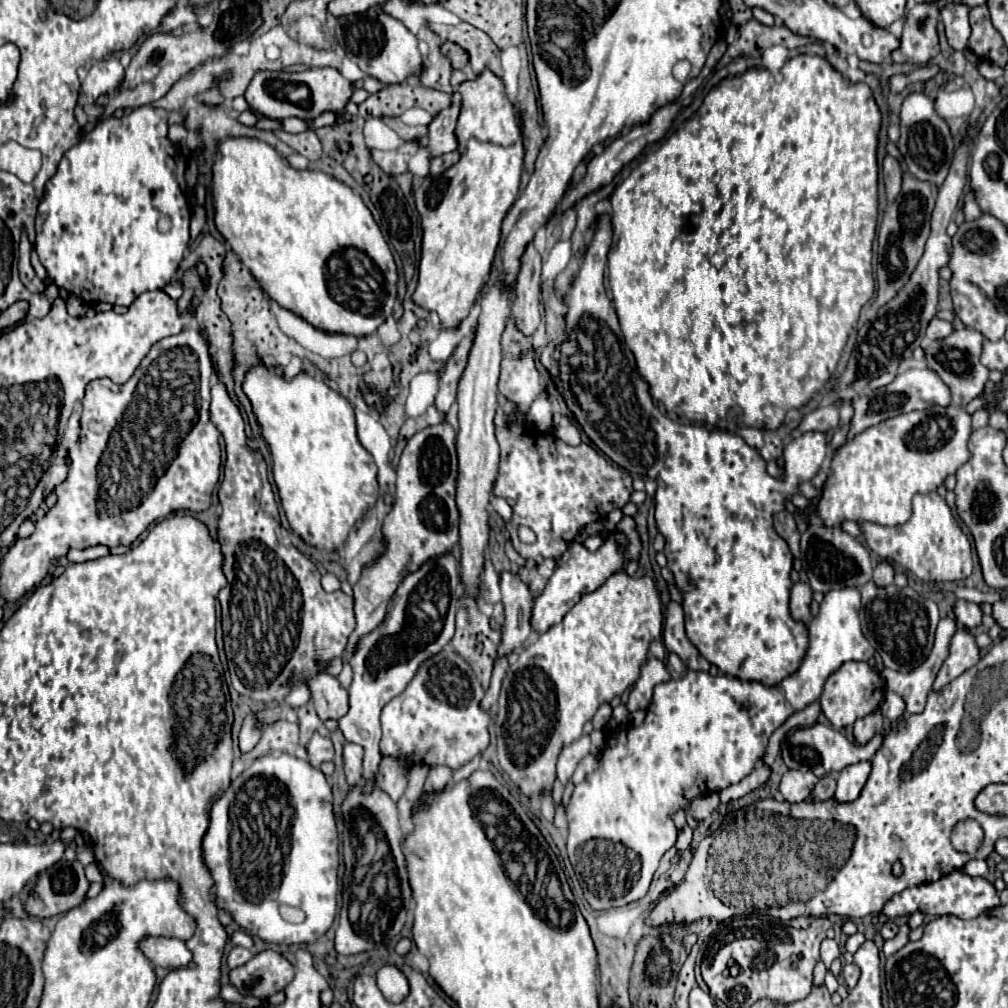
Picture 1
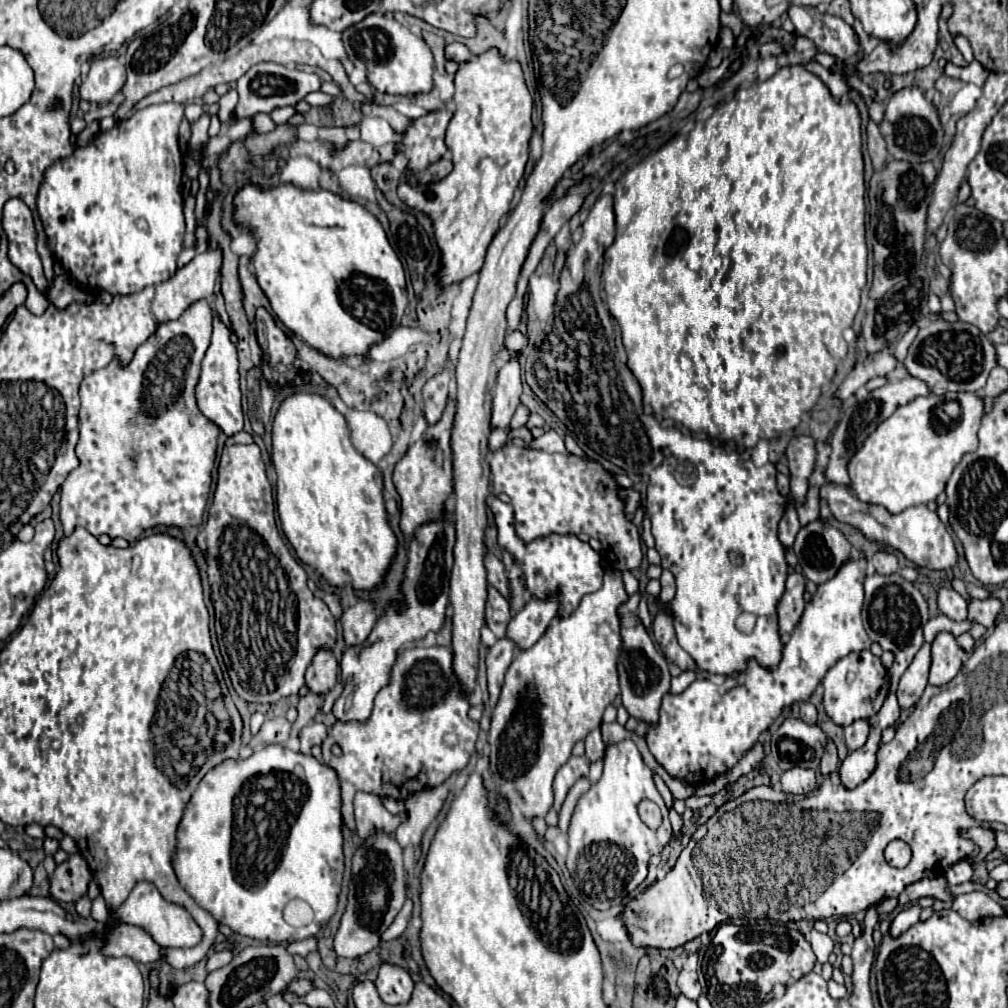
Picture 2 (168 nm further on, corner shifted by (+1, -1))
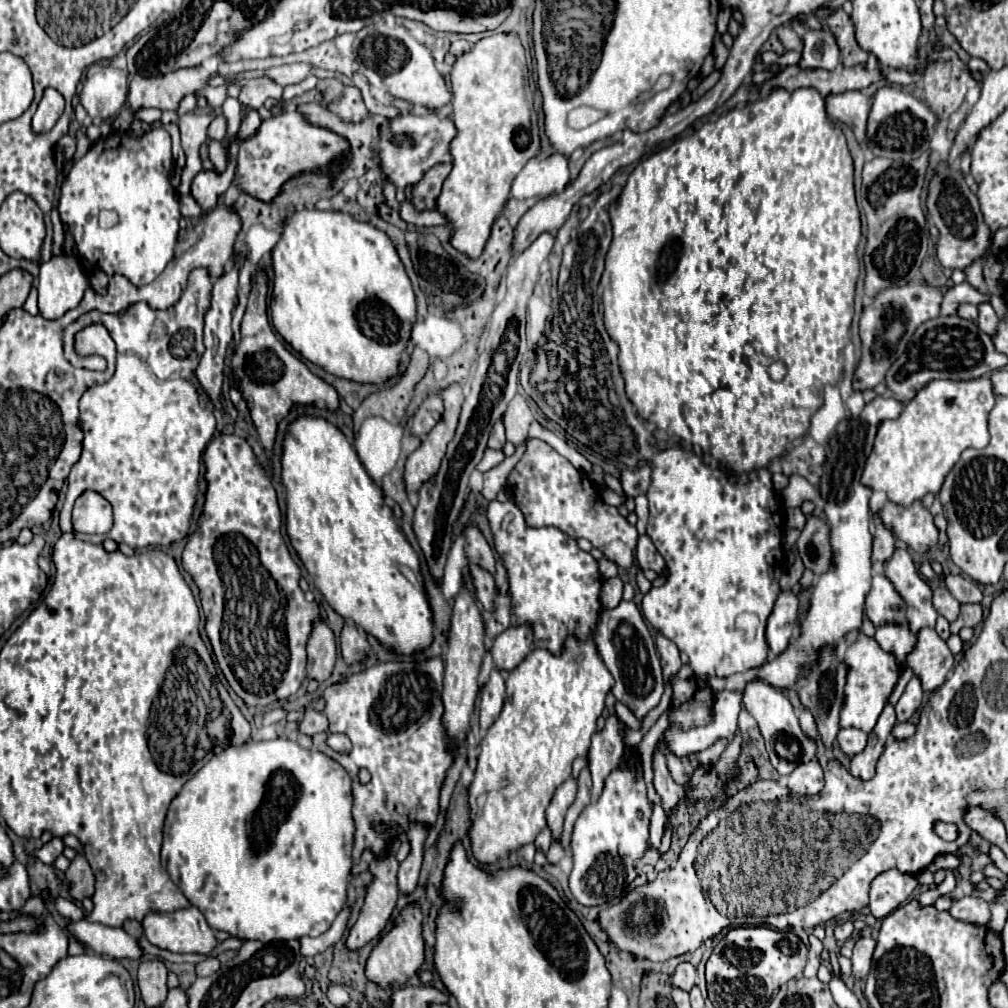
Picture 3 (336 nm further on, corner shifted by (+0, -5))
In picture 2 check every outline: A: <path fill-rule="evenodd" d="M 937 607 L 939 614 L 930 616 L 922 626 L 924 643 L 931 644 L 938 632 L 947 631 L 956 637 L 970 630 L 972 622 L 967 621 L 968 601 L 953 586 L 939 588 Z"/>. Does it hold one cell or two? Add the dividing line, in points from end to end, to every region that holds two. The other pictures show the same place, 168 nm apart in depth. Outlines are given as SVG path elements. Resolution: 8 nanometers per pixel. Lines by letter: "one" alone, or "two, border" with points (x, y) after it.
A: two, border (939, 613), (944, 613), (957, 621), (966, 620)

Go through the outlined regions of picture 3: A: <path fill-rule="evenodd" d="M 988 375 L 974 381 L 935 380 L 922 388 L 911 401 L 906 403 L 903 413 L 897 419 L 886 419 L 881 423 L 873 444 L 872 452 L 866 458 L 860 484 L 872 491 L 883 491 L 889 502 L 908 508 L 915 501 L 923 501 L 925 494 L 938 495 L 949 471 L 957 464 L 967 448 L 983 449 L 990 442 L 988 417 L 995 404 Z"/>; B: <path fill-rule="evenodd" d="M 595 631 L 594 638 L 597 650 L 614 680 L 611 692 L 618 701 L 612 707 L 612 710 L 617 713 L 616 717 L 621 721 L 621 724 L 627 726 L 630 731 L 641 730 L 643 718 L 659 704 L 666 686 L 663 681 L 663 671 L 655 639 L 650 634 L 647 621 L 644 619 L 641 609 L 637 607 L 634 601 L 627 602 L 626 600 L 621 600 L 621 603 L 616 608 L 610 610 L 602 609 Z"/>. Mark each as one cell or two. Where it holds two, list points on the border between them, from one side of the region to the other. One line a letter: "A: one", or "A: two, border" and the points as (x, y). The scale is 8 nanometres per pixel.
A: one
B: two, border (617, 701), (622, 702), (641, 721)

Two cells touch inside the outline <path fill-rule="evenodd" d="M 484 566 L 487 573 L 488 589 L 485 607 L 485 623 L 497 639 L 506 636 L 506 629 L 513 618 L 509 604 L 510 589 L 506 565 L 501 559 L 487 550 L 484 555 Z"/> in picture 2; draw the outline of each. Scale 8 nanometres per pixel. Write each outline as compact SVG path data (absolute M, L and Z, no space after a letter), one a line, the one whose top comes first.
M487 550L484 555L484 566L487 573L488 585L494 586L503 598L510 598L509 579L507 578L506 565L502 563L501 559Z
M488 585L487 601L485 607L485 623L492 630L497 639L506 636L506 629L510 619L513 618L509 599L503 598L494 586Z

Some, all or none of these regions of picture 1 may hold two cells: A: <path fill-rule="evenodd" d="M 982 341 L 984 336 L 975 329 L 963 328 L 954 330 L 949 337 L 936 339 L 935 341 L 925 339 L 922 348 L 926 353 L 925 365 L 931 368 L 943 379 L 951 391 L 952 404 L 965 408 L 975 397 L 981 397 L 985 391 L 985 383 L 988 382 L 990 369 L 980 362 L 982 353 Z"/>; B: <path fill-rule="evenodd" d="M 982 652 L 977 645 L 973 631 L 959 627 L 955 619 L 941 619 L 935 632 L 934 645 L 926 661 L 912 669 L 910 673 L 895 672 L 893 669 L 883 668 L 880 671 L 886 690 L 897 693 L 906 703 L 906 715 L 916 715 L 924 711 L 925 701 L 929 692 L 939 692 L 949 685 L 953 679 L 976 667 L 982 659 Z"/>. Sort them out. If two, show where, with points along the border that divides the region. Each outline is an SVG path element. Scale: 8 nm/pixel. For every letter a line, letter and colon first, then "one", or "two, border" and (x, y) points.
A: one
B: two, border (959, 627), (950, 638), (949, 652), (932, 682), (932, 691)

